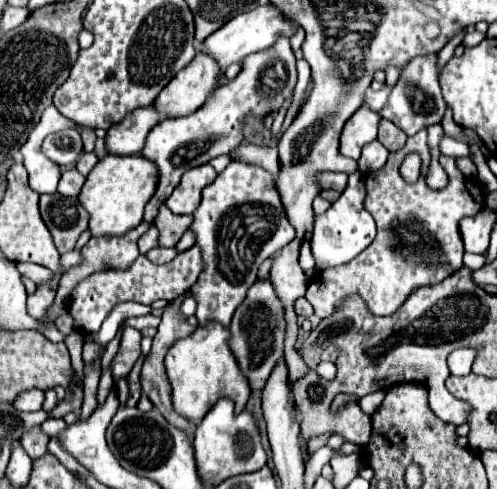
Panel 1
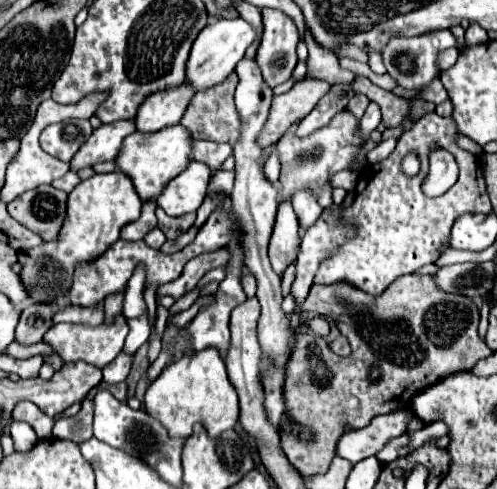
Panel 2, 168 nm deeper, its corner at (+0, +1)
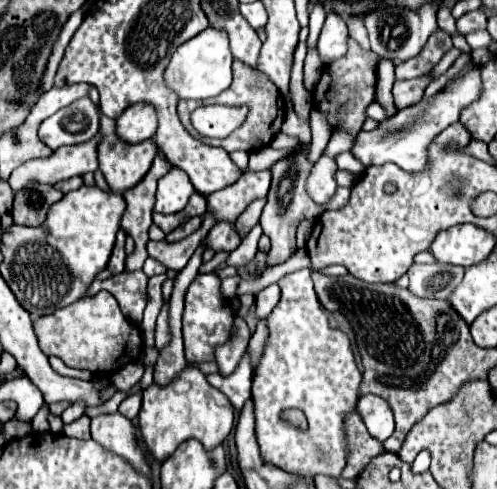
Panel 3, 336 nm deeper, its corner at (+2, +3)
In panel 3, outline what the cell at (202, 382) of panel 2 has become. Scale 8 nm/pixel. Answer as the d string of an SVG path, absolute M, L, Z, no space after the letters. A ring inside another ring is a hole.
M186 367L168 385L160 387L152 383L142 391L142 409L138 423L148 453L154 459L164 461L176 451L182 441L190 437L196 437L206 449L220 445L234 427L234 407L222 391L208 383L206 375L198 367Z

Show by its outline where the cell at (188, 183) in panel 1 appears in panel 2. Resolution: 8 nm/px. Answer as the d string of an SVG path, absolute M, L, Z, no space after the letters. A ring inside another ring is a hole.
M192 161L180 175L176 175L174 179L170 179L170 183L166 183L156 203L170 217L196 211L208 193L208 181L210 181L208 167L204 167L204 163Z

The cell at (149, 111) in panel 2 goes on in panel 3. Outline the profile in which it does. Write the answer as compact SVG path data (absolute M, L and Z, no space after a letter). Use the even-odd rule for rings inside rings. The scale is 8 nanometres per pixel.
M134 103L116 119L116 133L126 143L152 139L158 129L158 115L150 103Z

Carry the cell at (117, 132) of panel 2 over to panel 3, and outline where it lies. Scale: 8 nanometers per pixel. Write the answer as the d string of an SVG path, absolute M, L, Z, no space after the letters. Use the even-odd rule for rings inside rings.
M96 133L86 143L62 147L62 149L56 149L46 159L34 159L34 161L24 163L10 177L12 191L18 191L32 181L54 185L54 183L70 179L74 175L84 175L88 171L96 171L100 139L102 139L102 135Z

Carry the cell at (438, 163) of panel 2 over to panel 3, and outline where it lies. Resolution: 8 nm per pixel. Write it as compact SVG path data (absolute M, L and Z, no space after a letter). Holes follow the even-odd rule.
M478 65L470 69L462 79L456 79L454 85L440 91L436 97L424 99L418 105L412 105L408 109L398 111L392 119L384 119L378 129L374 131L362 131L358 133L358 139L352 147L352 155L364 163L364 167L370 165L384 165L388 161L400 165L408 173L422 173L430 167L428 147L434 141L434 137L446 129L450 123L458 121L460 111L470 105L480 95L480 75Z

